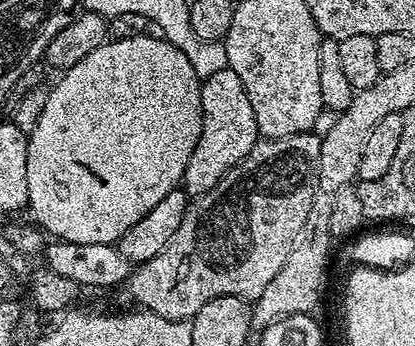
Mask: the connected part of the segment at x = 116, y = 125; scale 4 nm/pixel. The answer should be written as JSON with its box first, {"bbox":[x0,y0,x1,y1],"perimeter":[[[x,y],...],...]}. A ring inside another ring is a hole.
{"bbox":[26,35,202,245],"perimeter":[[[145,35],[134,39],[111,39],[104,42],[82,63],[74,63],[74,67],[63,70],[59,74],[60,82],[48,90],[46,107],[42,111],[42,119],[38,119],[38,127],[28,139],[28,158],[26,159],[26,183],[28,184],[27,208],[36,216],[35,224],[45,234],[53,233],[53,238],[70,243],[106,243],[115,245],[146,211],[151,211],[160,200],[166,199],[170,191],[174,191],[183,182],[186,163],[190,163],[190,155],[194,151],[194,143],[198,143],[198,135],[202,131],[202,99],[200,98],[200,82],[202,78],[190,67],[190,59],[178,51],[169,41],[159,35]]]}

